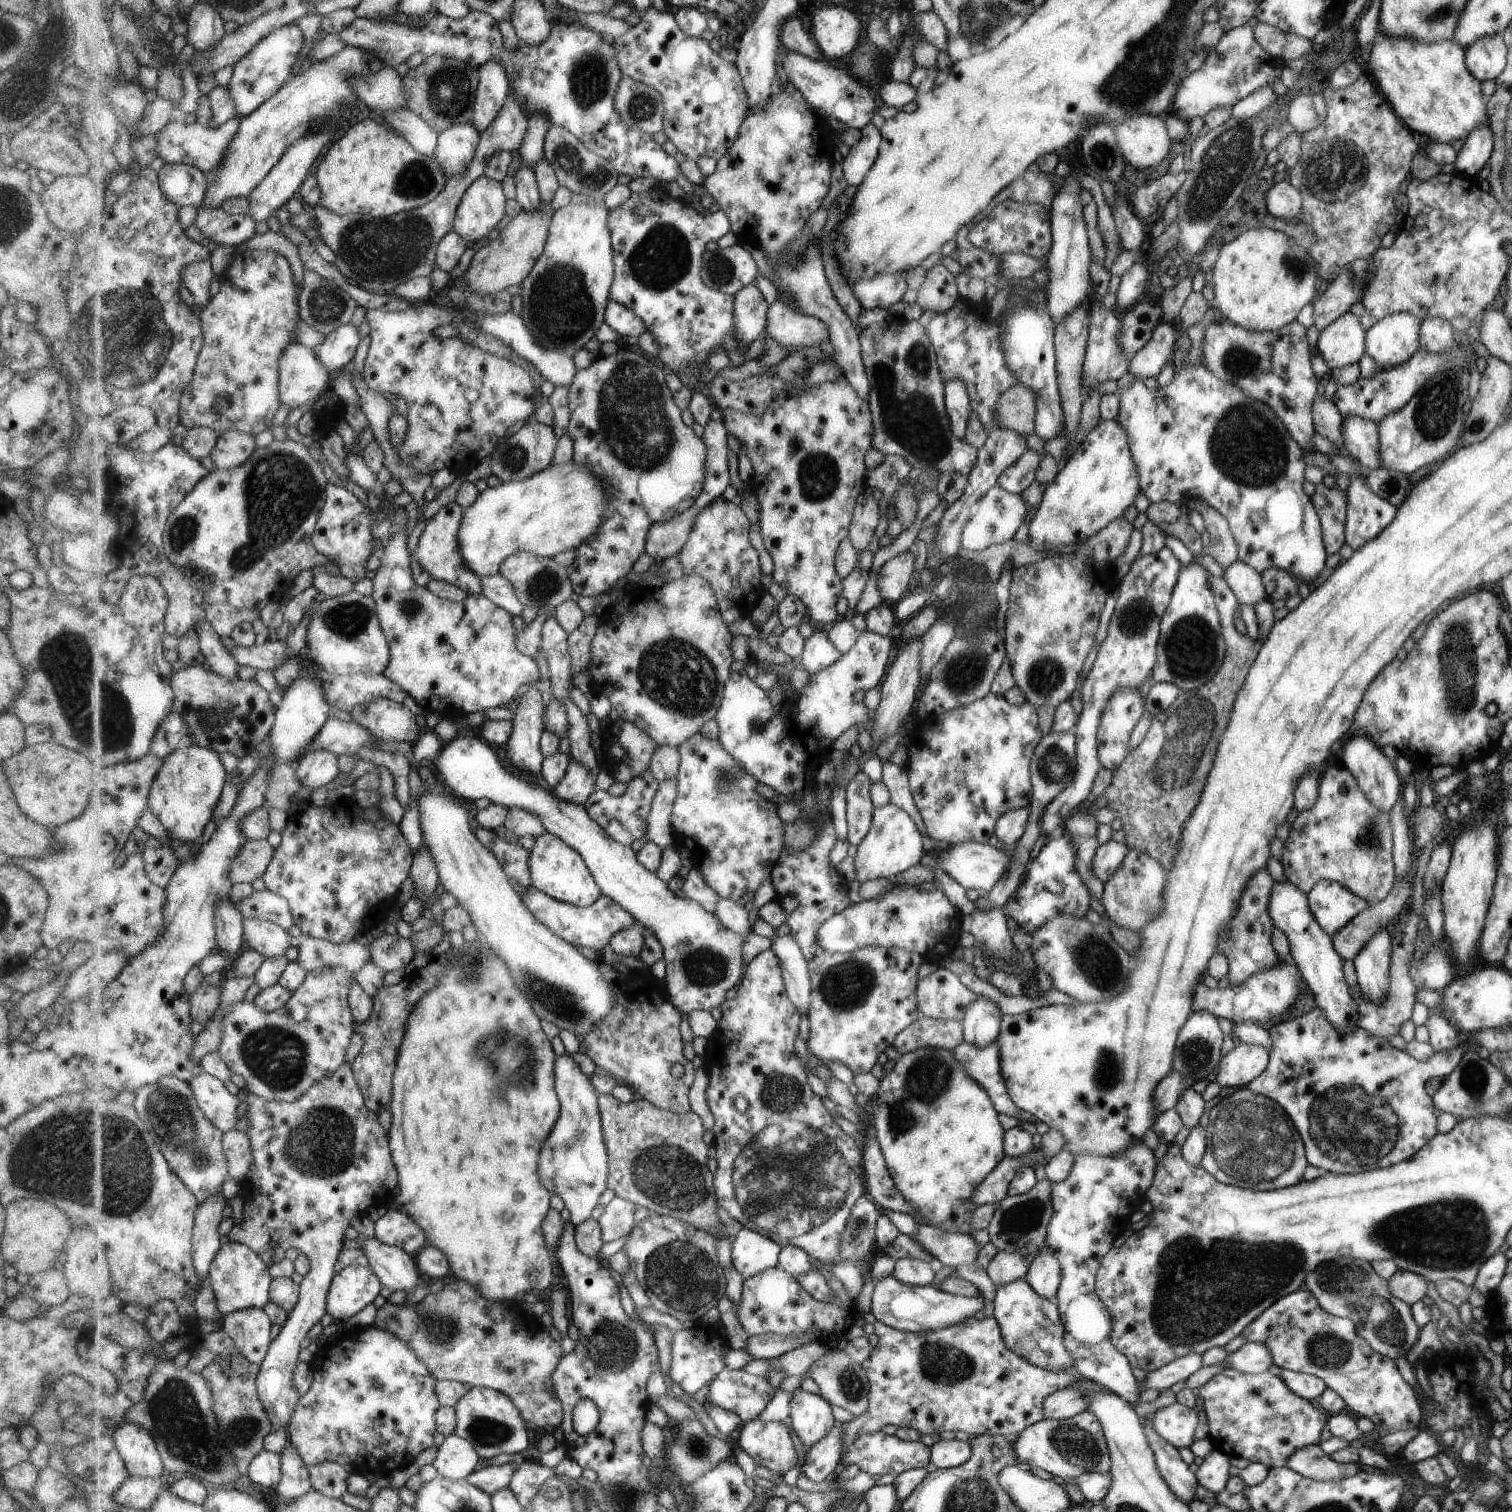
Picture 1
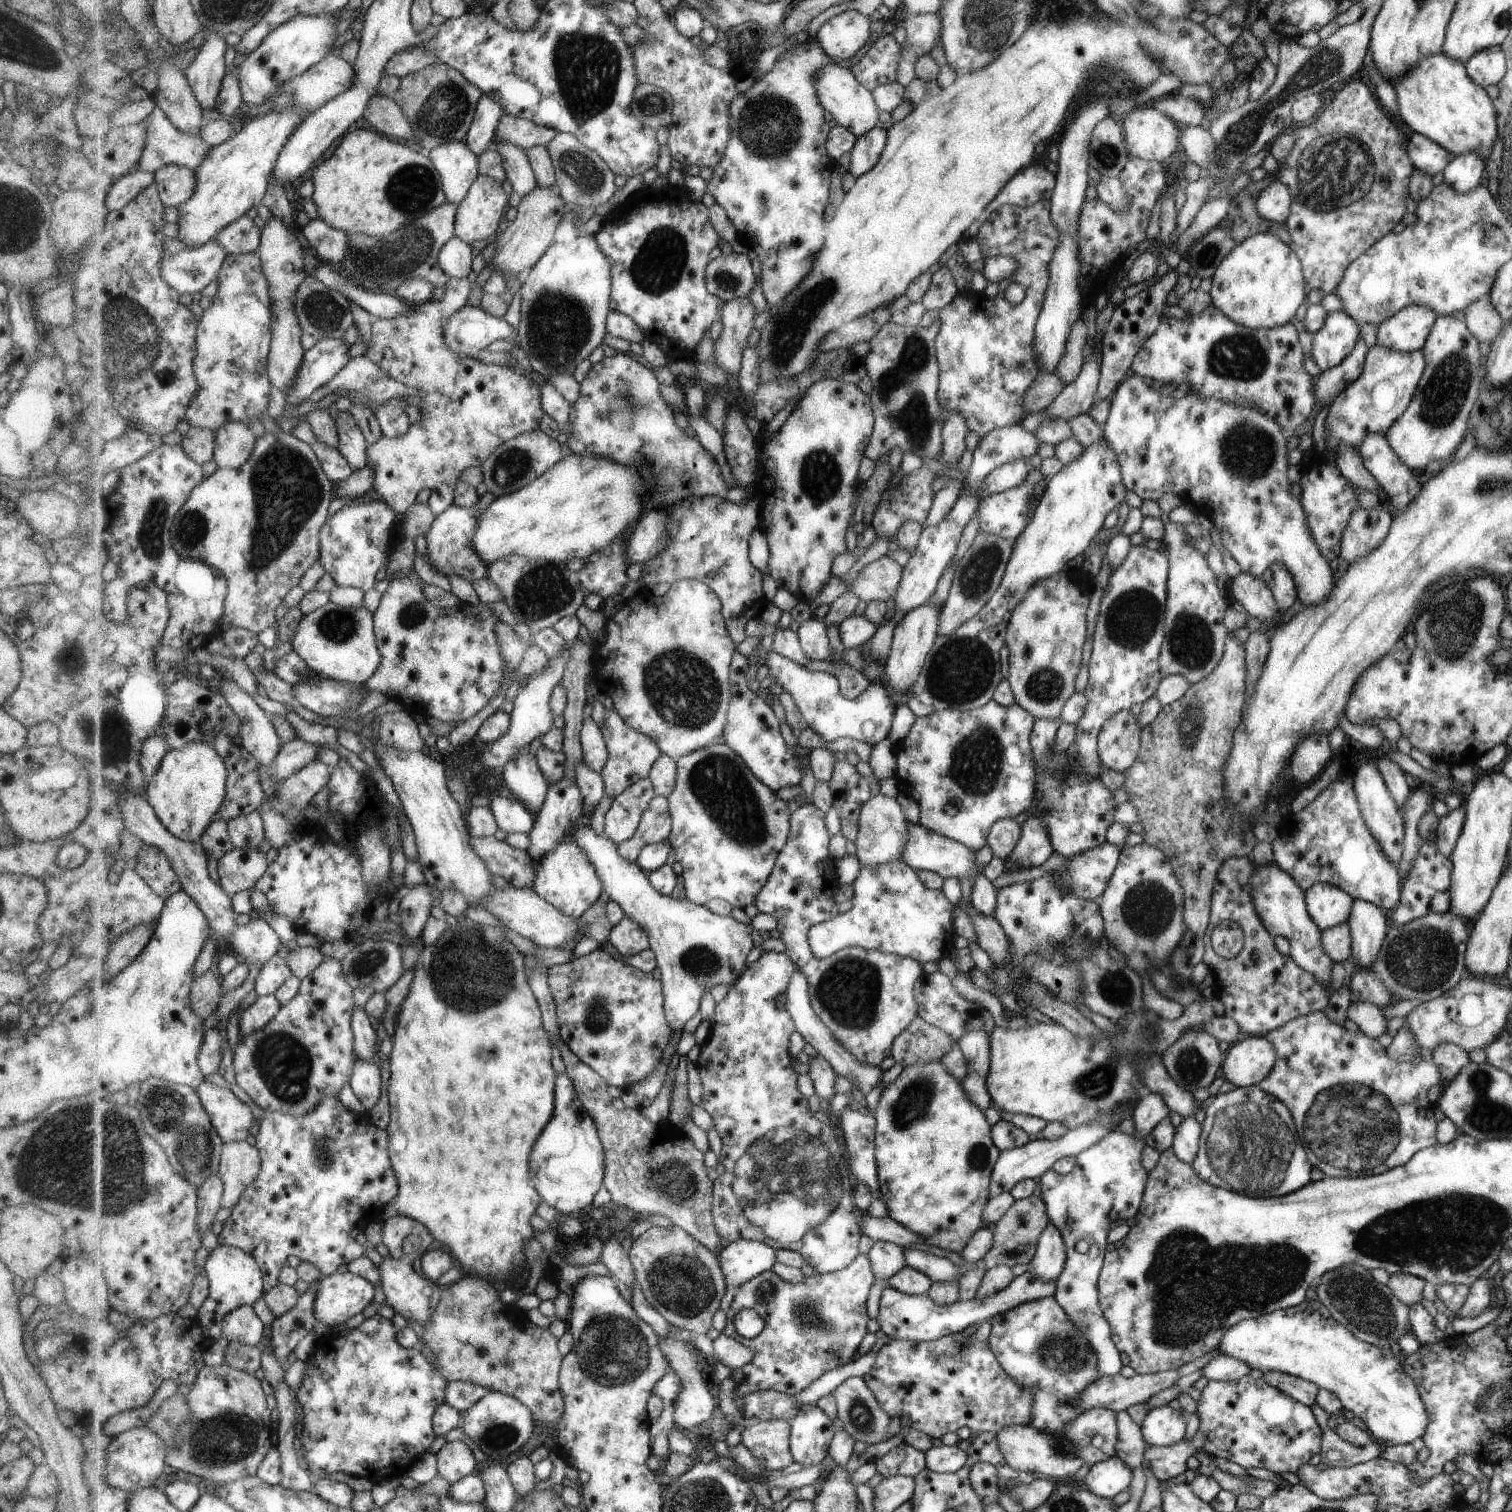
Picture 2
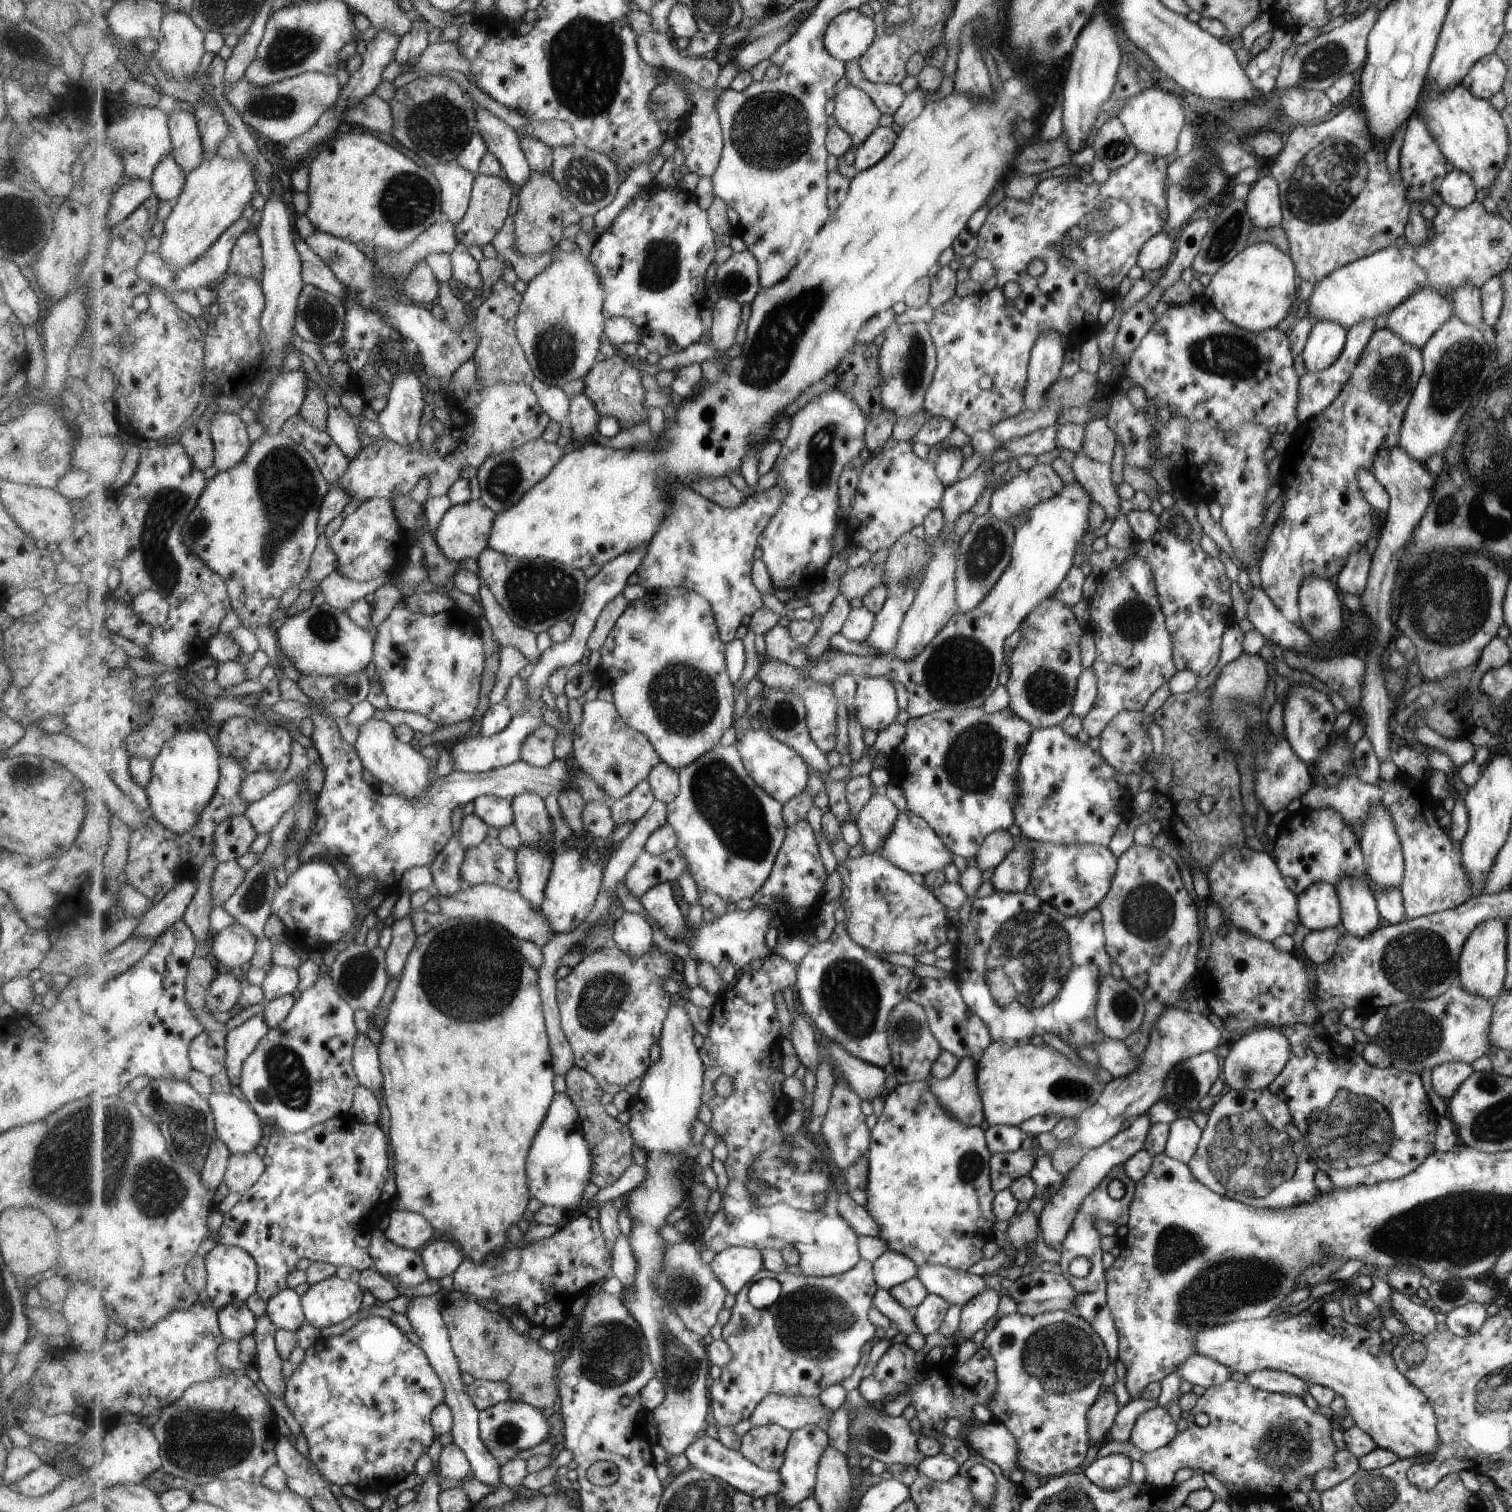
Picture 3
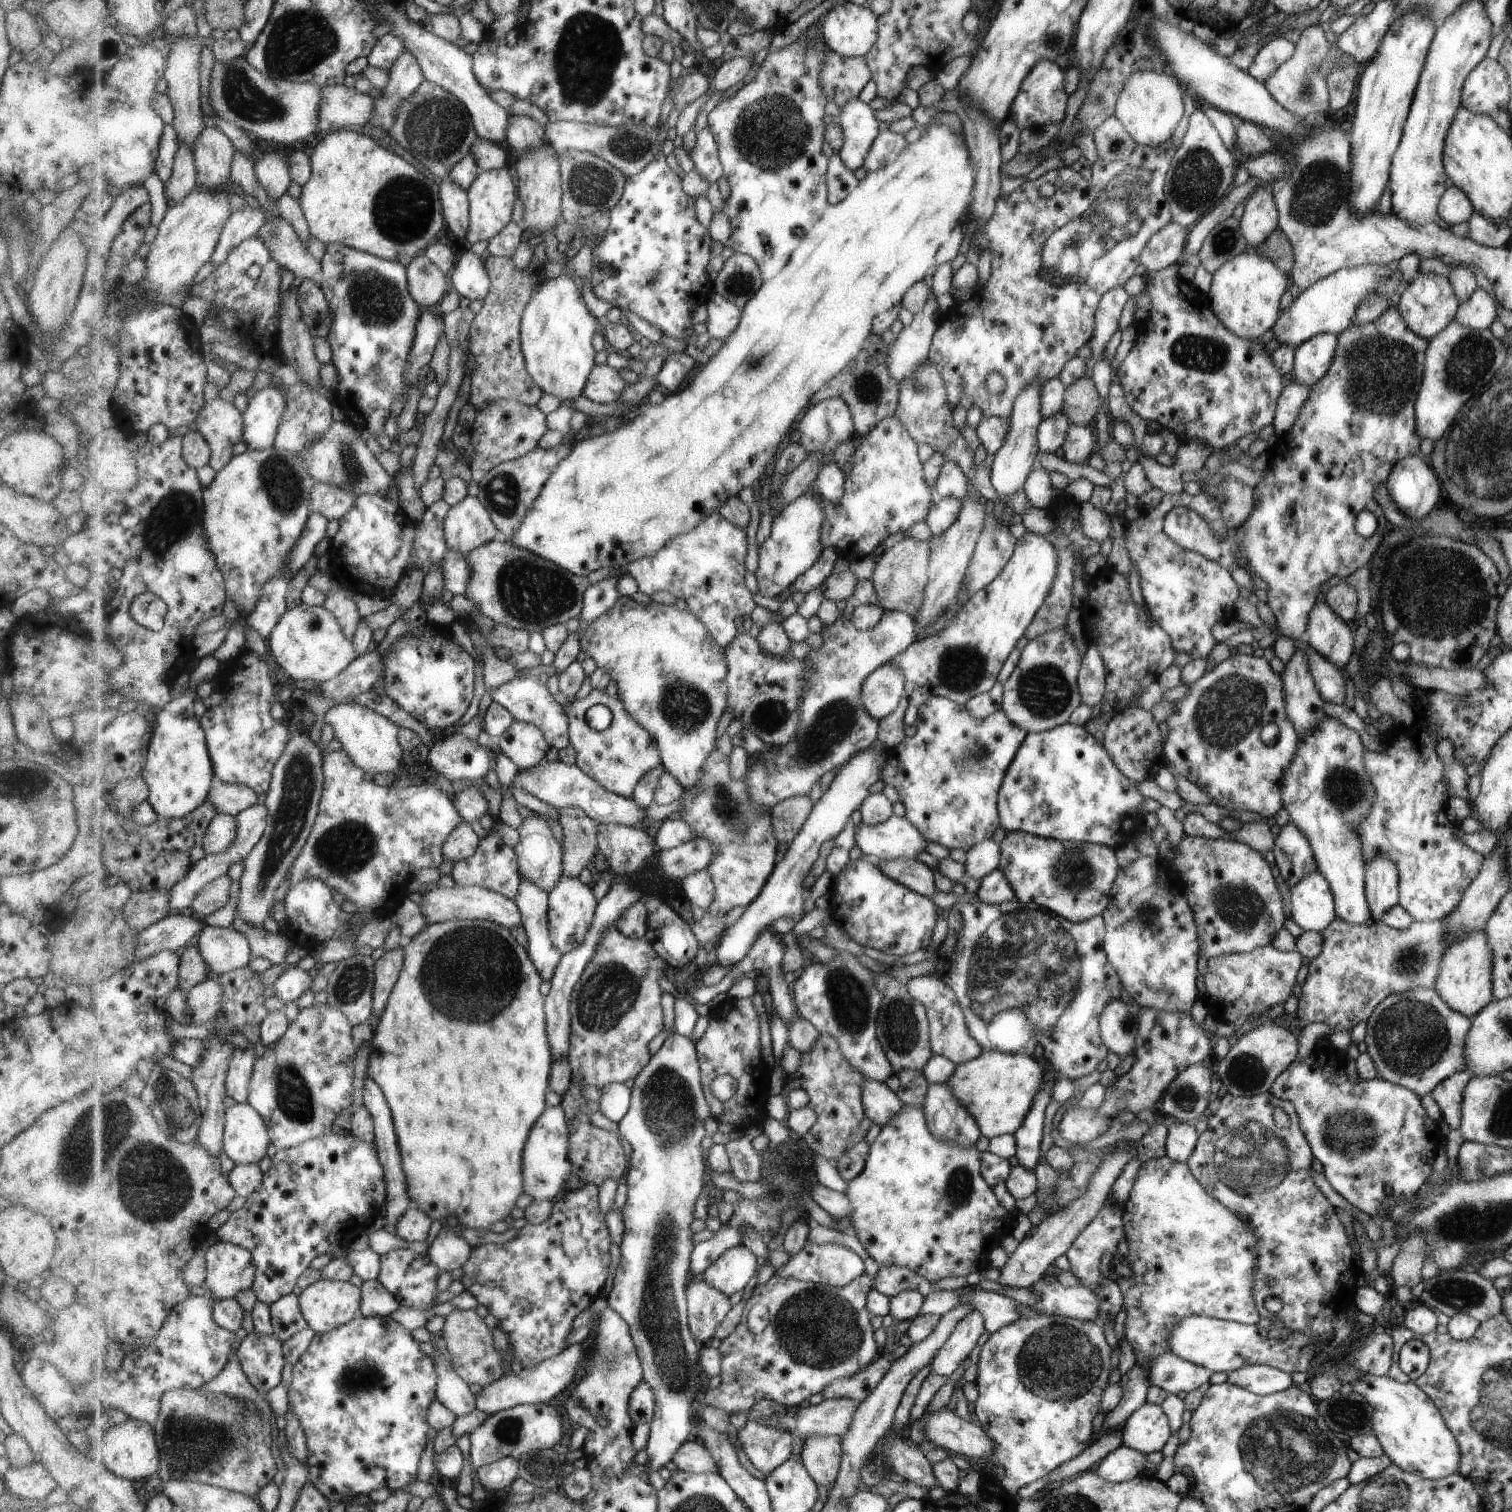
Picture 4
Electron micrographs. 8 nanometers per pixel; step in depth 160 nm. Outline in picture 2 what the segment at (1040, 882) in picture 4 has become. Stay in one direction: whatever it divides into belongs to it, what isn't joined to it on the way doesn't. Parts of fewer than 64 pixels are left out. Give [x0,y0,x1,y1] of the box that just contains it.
[1052,842,1120,901]

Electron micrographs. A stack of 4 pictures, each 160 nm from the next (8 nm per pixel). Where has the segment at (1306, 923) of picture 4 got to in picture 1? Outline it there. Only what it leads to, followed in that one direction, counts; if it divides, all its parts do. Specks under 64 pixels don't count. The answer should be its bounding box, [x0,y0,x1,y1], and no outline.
[1307,879,1368,936]

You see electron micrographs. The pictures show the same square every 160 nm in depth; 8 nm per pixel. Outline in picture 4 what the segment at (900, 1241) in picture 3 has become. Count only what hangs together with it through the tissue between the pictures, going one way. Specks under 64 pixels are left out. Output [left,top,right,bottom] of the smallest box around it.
[845,1104,1015,1284]

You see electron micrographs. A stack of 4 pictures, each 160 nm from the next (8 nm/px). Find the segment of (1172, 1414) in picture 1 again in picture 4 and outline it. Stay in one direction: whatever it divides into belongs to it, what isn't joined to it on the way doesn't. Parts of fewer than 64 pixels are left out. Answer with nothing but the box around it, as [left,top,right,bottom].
[1122,1402,1169,1455]

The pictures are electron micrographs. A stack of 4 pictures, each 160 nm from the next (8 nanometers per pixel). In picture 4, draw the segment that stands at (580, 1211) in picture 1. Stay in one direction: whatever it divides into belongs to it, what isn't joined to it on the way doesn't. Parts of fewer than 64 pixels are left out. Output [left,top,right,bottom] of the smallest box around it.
[524,1104,572,1201]

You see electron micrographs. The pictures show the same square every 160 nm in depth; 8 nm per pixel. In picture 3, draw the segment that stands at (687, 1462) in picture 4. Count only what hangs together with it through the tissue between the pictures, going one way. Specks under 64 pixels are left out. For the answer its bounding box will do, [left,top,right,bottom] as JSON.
[684,1435,783,1502]

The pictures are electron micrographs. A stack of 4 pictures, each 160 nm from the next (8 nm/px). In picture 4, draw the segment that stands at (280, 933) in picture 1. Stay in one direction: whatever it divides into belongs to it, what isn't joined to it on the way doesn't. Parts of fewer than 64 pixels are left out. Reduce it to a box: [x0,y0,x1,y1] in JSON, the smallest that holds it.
[196,925,254,976]

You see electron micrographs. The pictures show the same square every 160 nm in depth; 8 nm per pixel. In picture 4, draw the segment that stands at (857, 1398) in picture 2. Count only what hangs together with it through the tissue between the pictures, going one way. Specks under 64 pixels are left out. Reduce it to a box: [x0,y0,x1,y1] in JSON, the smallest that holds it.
[878,1366,938,1489]

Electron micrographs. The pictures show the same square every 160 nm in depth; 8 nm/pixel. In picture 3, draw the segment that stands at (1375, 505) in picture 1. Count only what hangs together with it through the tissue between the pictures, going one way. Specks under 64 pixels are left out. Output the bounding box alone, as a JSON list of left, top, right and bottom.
[1334,548,1371,597]

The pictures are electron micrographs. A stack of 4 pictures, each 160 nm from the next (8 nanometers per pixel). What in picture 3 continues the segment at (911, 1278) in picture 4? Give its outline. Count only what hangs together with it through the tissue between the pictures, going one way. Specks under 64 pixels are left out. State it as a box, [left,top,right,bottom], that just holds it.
[874,1249,917,1291]

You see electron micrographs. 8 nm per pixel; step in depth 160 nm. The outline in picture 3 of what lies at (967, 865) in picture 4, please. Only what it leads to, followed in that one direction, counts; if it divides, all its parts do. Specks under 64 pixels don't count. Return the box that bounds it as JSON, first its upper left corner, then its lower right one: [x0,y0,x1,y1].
[976,830,1015,872]

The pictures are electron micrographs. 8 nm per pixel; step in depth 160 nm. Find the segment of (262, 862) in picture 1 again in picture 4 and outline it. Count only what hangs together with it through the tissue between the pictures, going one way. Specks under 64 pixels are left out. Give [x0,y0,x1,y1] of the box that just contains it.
[191,875,231,918]

